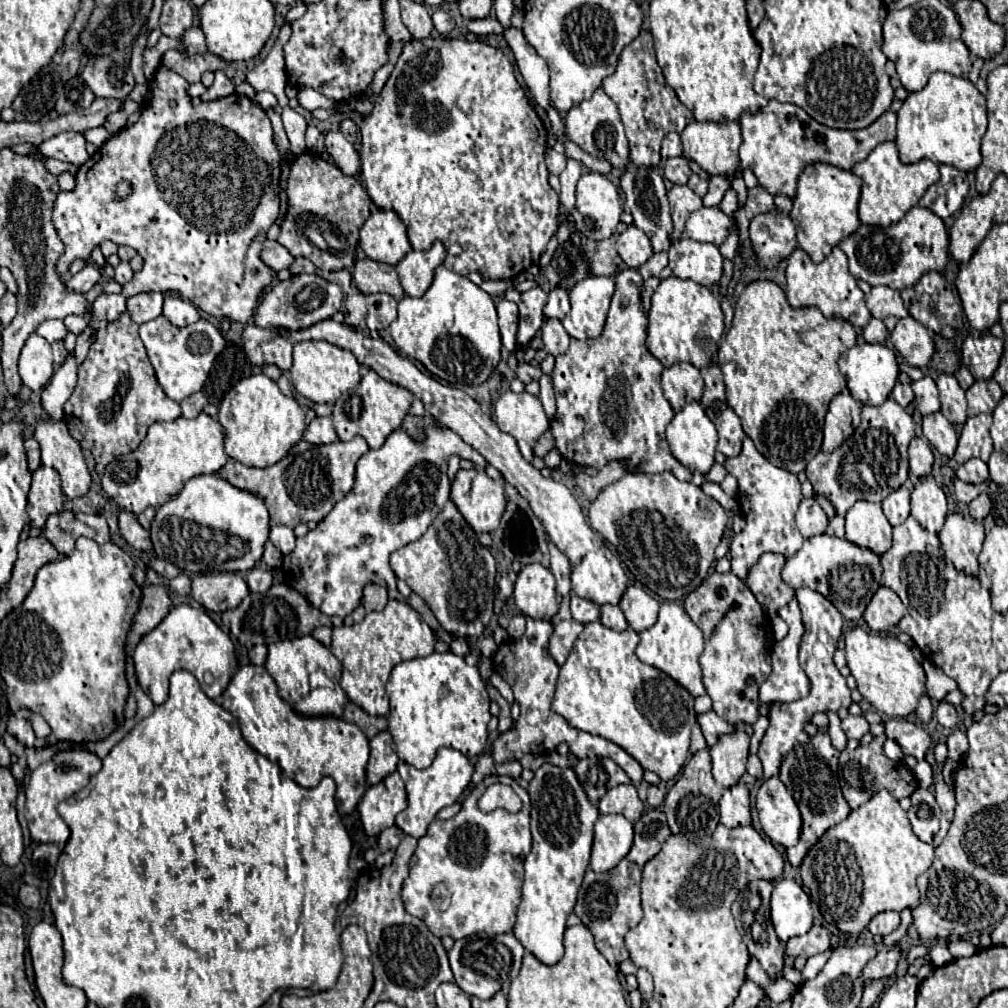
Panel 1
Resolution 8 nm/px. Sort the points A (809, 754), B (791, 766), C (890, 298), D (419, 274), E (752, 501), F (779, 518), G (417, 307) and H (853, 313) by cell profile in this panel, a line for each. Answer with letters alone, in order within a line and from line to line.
A B
C
D
E F
G
H

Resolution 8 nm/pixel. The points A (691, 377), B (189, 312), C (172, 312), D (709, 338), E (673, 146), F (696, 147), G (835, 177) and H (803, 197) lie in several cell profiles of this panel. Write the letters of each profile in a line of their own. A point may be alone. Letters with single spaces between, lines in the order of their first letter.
A
B C
D
E
F
G H

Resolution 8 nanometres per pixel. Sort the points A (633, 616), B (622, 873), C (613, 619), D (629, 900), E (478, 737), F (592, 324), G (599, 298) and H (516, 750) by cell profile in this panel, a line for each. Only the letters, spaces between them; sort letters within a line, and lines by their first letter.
A
B D
C
E
F G
H

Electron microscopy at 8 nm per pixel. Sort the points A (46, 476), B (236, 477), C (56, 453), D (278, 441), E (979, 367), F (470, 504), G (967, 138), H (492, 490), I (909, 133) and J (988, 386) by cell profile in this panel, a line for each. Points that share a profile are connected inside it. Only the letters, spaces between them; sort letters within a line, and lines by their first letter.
A
B
C
D
E
F H
G I
J

